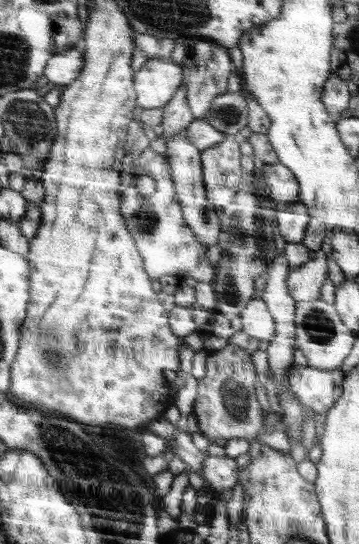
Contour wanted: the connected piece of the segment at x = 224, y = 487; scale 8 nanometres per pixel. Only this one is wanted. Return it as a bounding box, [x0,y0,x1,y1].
[202,455,238,492]

